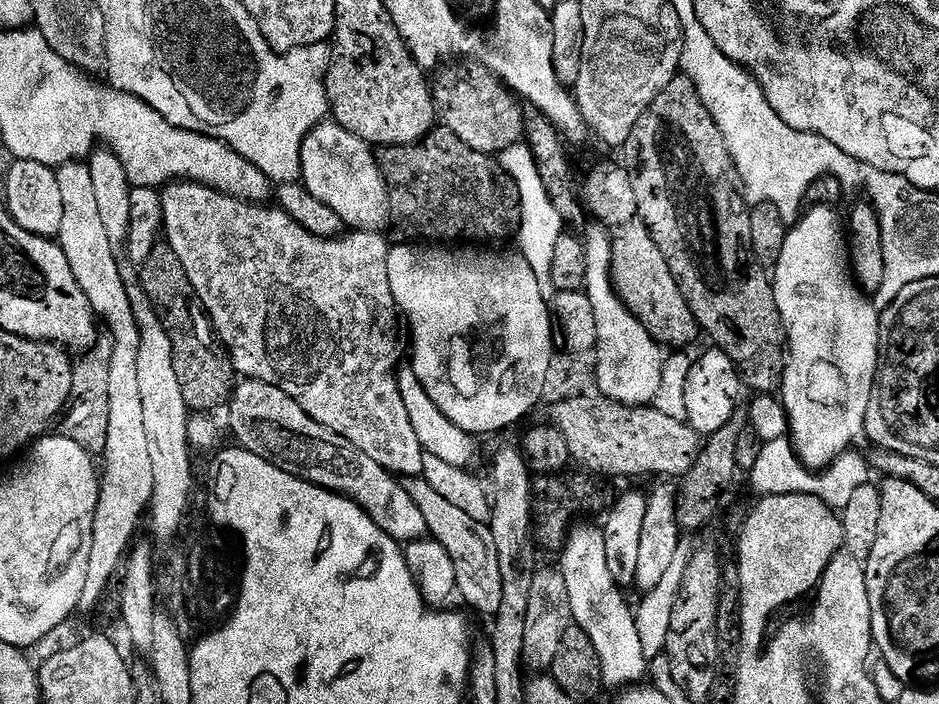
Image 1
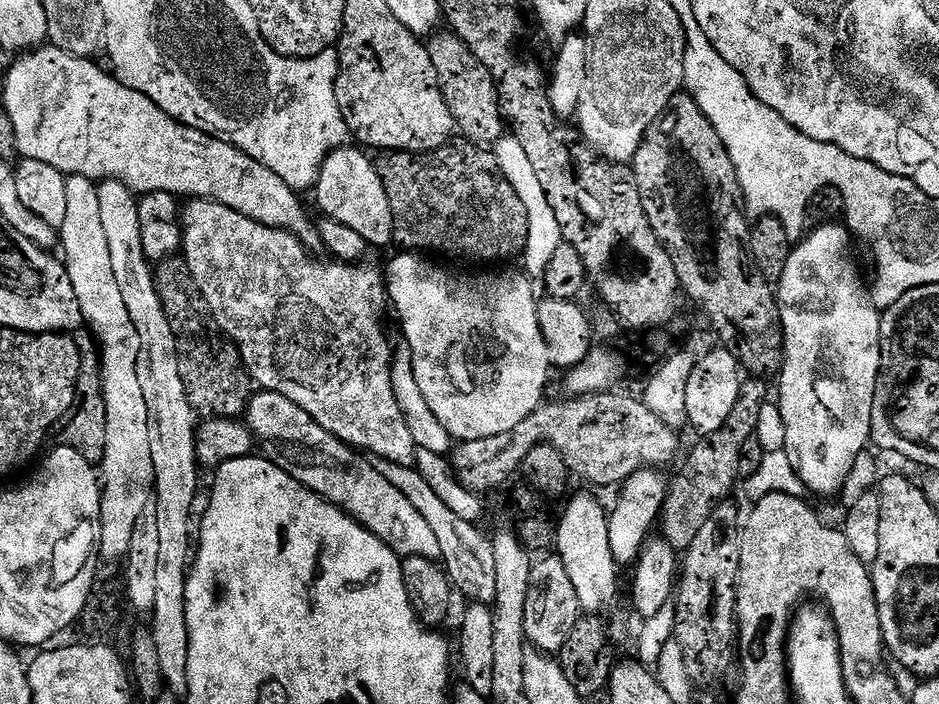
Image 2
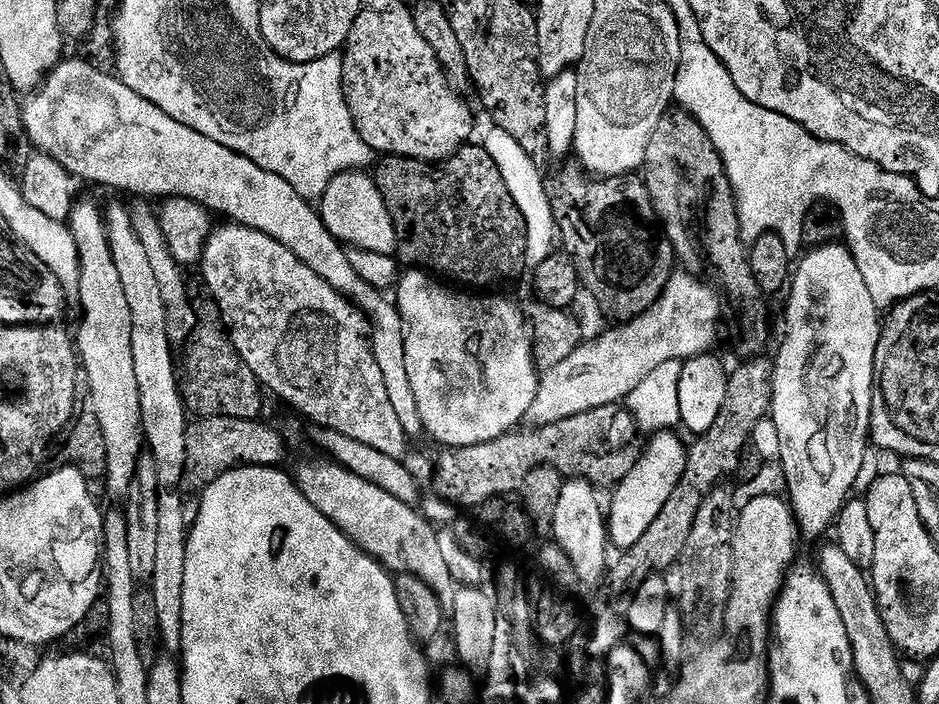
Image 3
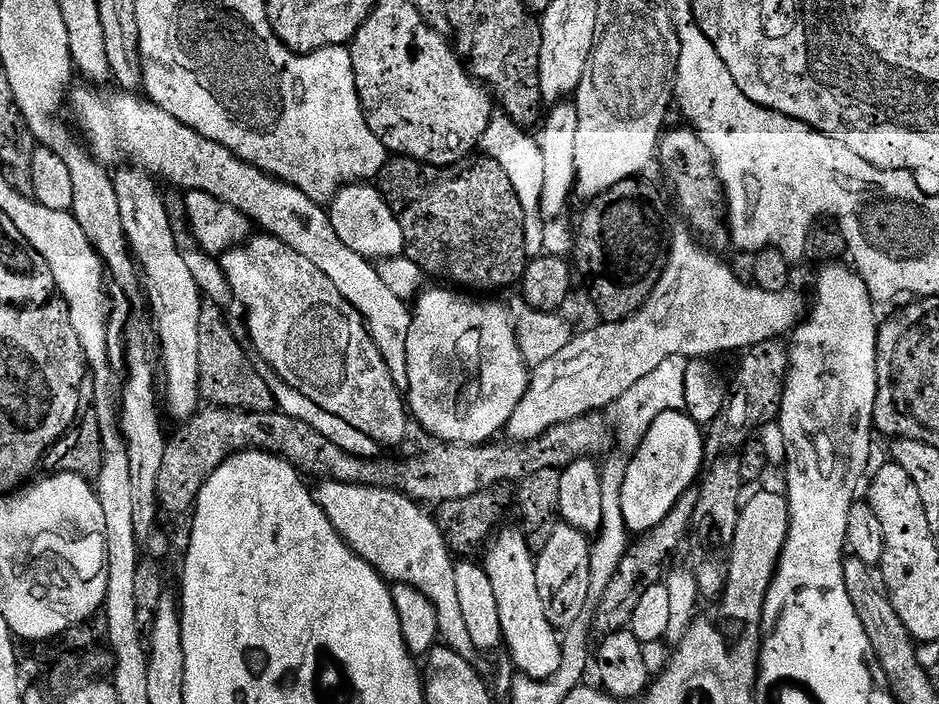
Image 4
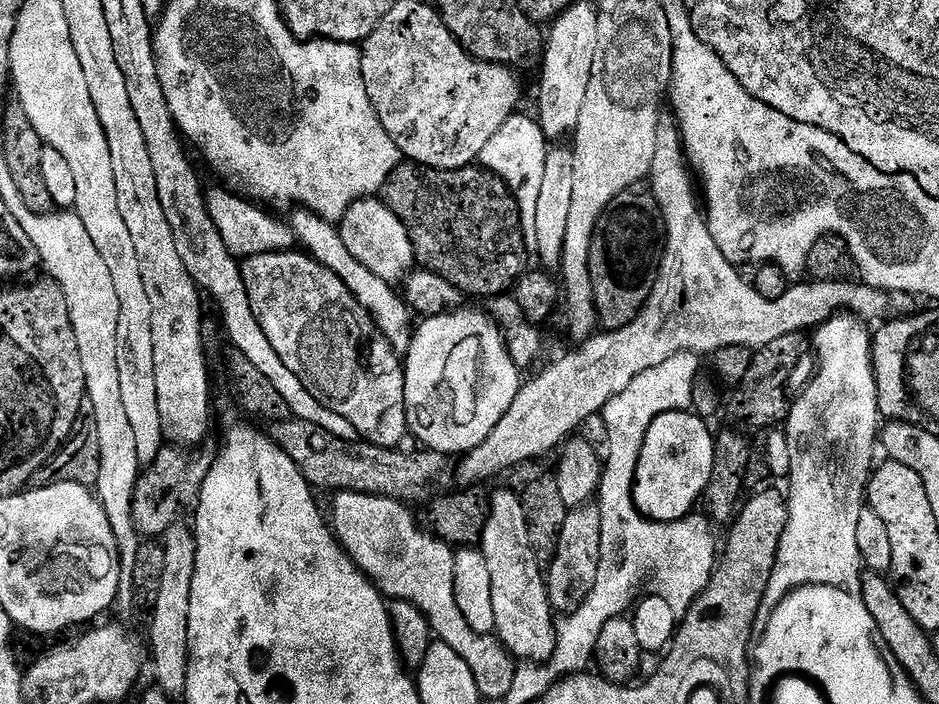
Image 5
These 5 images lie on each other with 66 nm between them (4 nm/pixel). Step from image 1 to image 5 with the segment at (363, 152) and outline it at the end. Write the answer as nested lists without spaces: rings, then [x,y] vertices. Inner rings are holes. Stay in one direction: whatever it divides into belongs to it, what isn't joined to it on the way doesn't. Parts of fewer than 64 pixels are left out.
[[[369,198],[359,200],[346,210],[346,214],[338,221],[340,237],[346,242],[346,250],[366,266],[373,274],[378,274],[393,286],[399,285],[413,271],[416,264],[414,246],[410,242],[410,234],[406,234],[406,226],[384,204],[383,199]]]

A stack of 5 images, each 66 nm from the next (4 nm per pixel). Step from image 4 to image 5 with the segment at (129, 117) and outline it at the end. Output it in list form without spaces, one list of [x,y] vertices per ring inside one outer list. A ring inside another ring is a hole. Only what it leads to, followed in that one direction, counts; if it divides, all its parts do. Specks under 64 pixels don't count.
[[[307,210],[293,212],[296,213],[290,217],[290,223],[303,251],[322,266],[334,270],[334,274],[338,274],[338,278],[342,278],[342,282],[350,290],[350,294],[354,294],[356,301],[371,314],[373,322],[386,338],[386,342],[390,342],[396,355],[401,358],[407,357],[412,345],[414,313],[408,303],[404,301],[403,295],[393,285],[378,278],[378,274],[366,270],[366,266],[362,266],[362,262],[358,262],[358,258],[354,258],[354,254],[350,254],[350,250],[346,250],[346,242],[342,242],[340,229],[333,221],[324,220],[318,214]]]

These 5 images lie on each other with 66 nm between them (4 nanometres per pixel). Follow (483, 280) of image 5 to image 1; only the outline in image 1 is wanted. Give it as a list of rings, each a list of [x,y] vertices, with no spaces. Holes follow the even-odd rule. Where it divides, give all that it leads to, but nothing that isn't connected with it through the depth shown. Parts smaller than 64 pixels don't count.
[[[443,126],[433,127],[432,131],[424,135],[418,142],[413,144],[394,144],[384,146],[379,149],[378,159],[380,169],[384,175],[384,181],[388,187],[388,197],[390,198],[390,221],[391,231],[396,231],[396,240],[400,242],[443,242],[448,246],[456,246],[461,242],[480,242],[476,240],[508,240],[517,235],[520,230],[520,219],[522,210],[520,209],[520,195],[518,186],[509,178],[504,168],[493,157],[487,156],[484,152],[470,150],[462,138],[458,138],[451,130]]]

